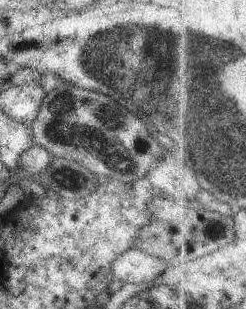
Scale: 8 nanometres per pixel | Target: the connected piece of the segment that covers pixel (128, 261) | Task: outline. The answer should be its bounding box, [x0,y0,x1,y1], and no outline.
[111,249,170,284]

